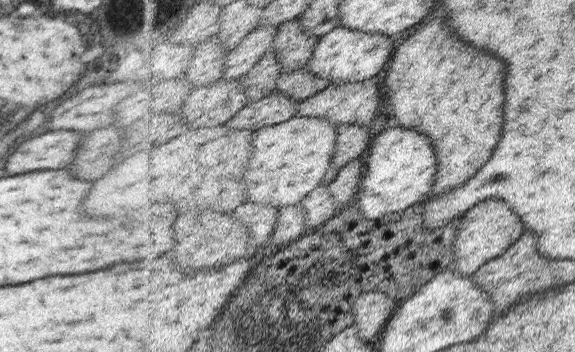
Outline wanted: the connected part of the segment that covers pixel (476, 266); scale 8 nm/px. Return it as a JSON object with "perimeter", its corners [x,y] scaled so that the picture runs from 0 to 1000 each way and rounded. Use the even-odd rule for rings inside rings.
{"perimeter":[[[863,557],[852,563],[830,588],[821,591],[807,619],[807,642],[798,676],[795,676],[795,722],[798,739],[790,753],[803,784],[824,784],[838,759],[861,741],[861,733],[882,719],[917,656],[908,614],[896,602],[896,594],[873,563]]]}

